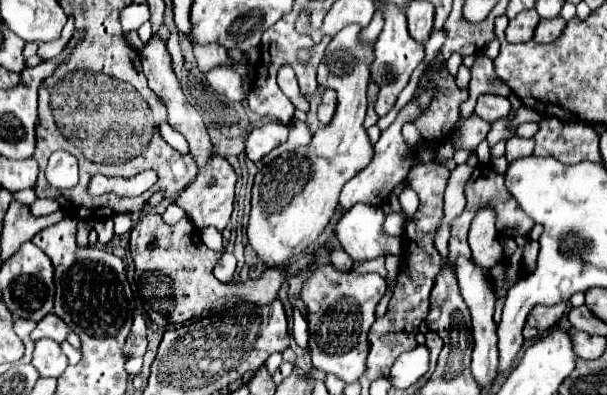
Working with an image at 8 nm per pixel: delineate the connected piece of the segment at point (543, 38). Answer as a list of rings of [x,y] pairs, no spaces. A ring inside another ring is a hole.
[[[554,18],[554,20],[540,20],[534,32],[534,40],[538,44],[546,44],[550,40],[556,40],[562,32],[562,28],[566,26],[564,18]]]

